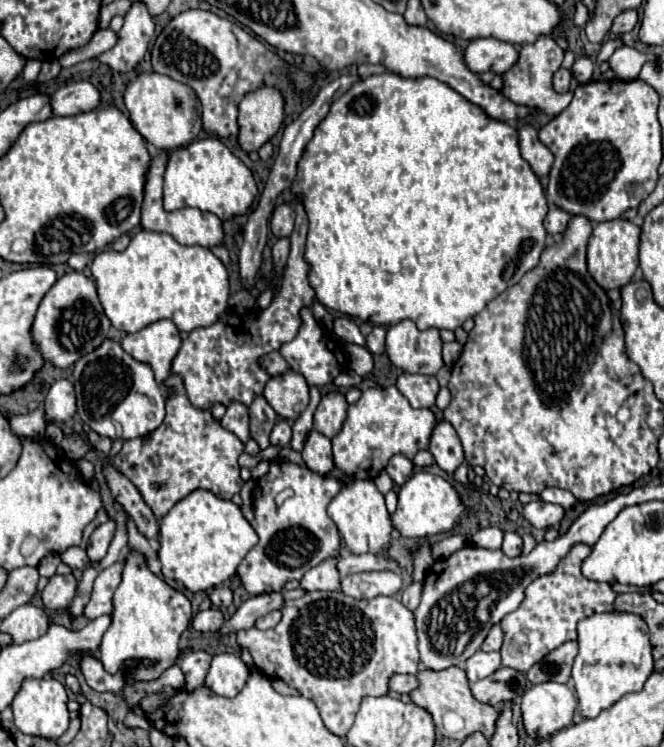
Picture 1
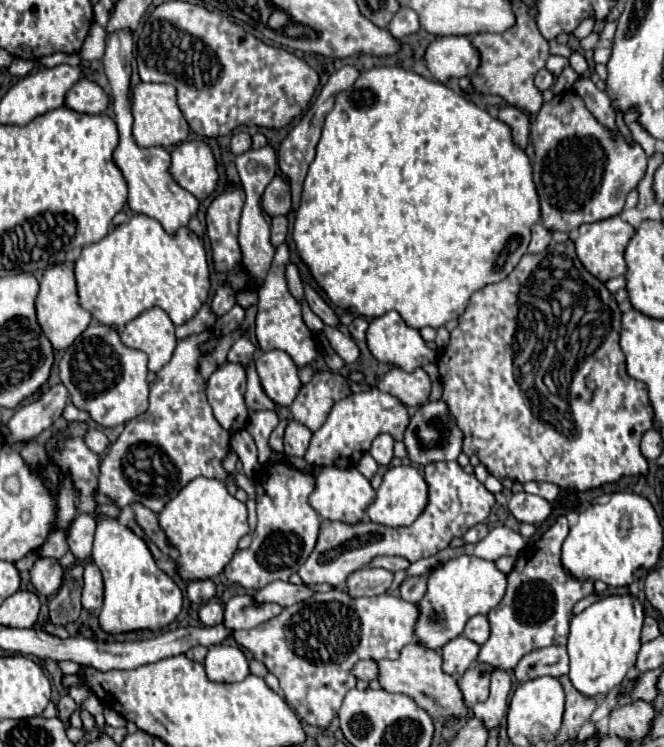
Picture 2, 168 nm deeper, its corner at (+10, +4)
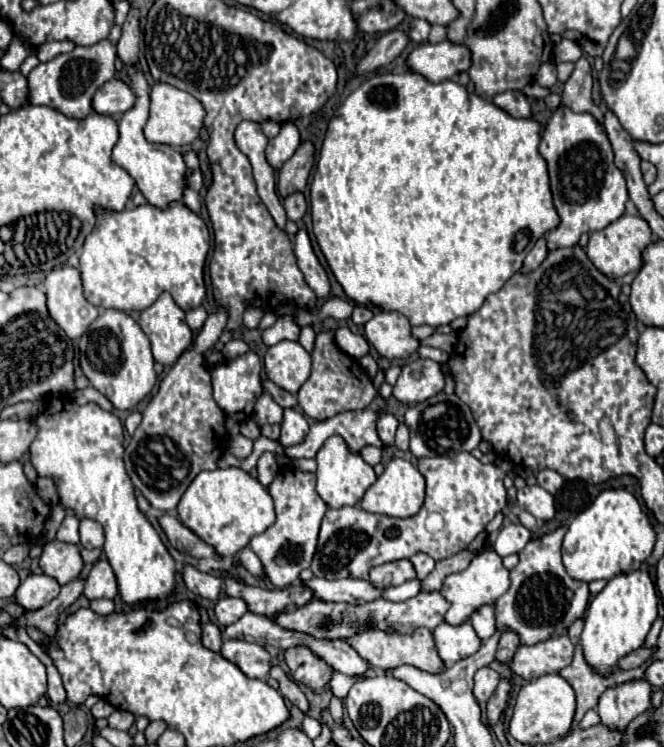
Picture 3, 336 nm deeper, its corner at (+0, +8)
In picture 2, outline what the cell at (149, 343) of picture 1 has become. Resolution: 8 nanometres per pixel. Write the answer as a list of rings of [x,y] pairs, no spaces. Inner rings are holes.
[[[150,308],[128,322],[120,332],[124,346],[148,354],[148,370],[158,372],[172,358],[176,348],[174,324],[162,308]]]

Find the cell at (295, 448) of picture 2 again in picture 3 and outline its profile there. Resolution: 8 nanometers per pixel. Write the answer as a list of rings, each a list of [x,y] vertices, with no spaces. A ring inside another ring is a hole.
[[[286,408],[284,410],[284,418],[280,424],[280,444],[288,446],[288,444],[298,444],[300,440],[304,440],[304,436],[308,434],[308,422],[306,416],[300,414],[294,408]]]

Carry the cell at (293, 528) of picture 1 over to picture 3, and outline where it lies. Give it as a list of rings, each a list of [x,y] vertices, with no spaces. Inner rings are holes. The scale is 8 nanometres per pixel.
[[[282,468],[274,482],[268,486],[274,506],[276,506],[276,522],[262,534],[250,540],[252,552],[262,560],[266,576],[274,586],[290,586],[298,580],[300,570],[310,568],[312,556],[316,552],[316,540],[322,516],[326,512],[326,502],[316,492],[316,476],[310,472],[302,472],[296,468]]]

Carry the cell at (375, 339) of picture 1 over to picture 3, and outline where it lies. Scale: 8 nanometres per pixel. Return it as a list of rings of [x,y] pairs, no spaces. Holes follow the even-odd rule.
[[[354,306],[352,320],[354,320],[354,324],[356,324],[356,326],[366,324],[370,318],[372,318],[372,310],[370,310],[370,308],[366,308],[366,306]]]

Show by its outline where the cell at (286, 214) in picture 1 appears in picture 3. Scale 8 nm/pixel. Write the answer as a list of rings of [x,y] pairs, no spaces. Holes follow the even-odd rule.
[[[302,142],[294,156],[278,170],[278,192],[288,196],[292,192],[302,192],[308,184],[308,176],[314,164],[314,144]]]

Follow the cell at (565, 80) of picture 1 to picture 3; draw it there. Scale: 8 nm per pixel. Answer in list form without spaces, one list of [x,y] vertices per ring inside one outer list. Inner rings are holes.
[[[544,62],[544,64],[540,66],[540,70],[536,72],[536,76],[534,76],[534,82],[536,82],[538,86],[542,86],[542,88],[554,86],[554,84],[556,84],[556,66],[554,66],[552,62]]]

